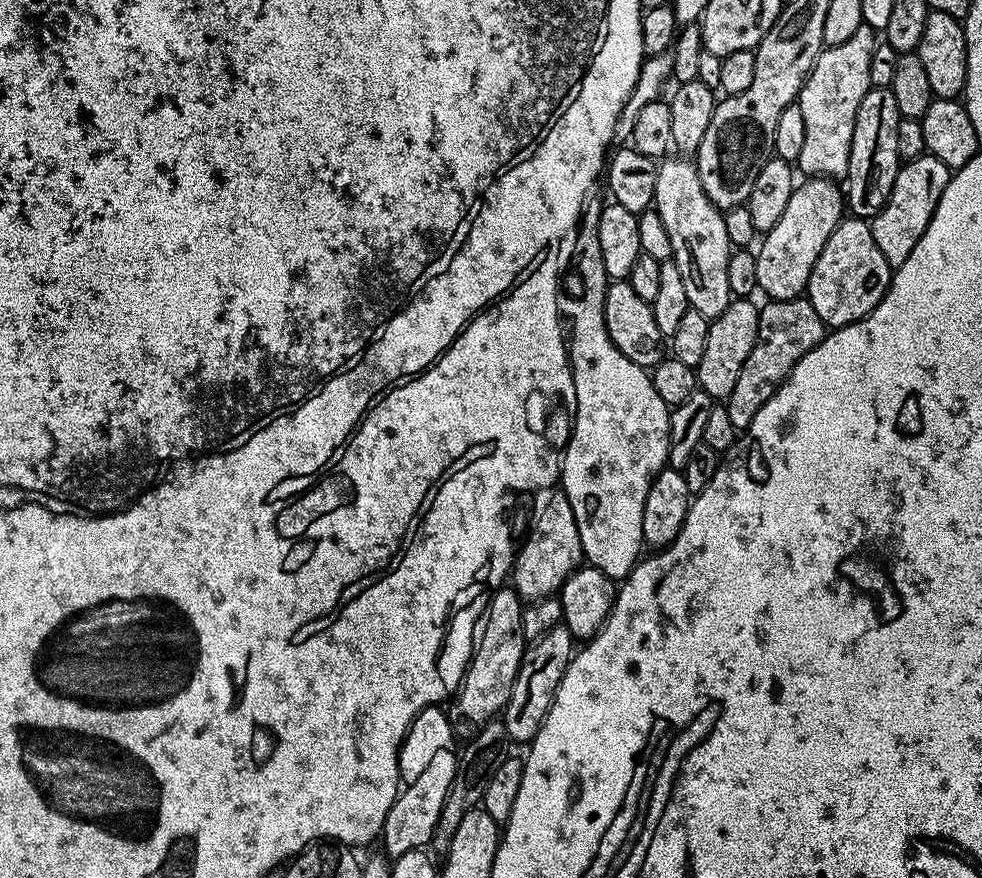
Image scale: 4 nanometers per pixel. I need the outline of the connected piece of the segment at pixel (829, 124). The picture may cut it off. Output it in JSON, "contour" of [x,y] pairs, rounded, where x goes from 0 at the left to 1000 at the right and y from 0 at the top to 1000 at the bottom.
{"contour":[[[884,27],[874,30],[862,48],[842,52],[831,64],[823,88],[815,100],[813,117],[821,142],[821,158],[817,175],[810,186],[823,203],[859,203],[866,189],[866,166],[870,157],[870,139],[874,134],[874,121],[888,99],[886,93],[886,66],[894,49],[893,33]]]}

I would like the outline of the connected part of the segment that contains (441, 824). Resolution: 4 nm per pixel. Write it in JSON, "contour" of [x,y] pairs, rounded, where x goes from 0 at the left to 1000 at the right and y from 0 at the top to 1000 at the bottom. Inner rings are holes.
{"contour":[[[512,819],[500,820],[487,837],[471,849],[473,858],[466,861],[462,891],[458,891],[458,900],[454,904],[454,913],[450,913],[450,927],[446,927],[446,941],[442,953],[442,966],[448,973],[455,972],[458,959],[462,954],[462,945],[466,945],[470,932],[479,927],[479,923],[490,919],[495,904],[495,895],[499,895],[499,886],[503,886],[503,877],[507,877],[509,869],[513,867],[515,853],[519,844],[515,836],[515,827]]]}

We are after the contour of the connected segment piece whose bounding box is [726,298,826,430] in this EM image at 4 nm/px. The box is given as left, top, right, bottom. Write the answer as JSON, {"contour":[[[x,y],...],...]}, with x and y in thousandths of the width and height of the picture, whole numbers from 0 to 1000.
{"contour":[[[822,339],[786,342],[774,351],[768,399],[764,399],[764,408],[760,408],[756,426],[752,426],[752,435],[747,435],[747,444],[739,457],[743,481],[747,481],[751,490],[760,490],[764,481],[768,481],[768,472],[780,462],[782,454],[790,448],[790,441],[805,428],[807,418],[822,401],[829,399],[829,394],[837,391],[840,382],[841,370],[837,362],[833,362],[833,353],[829,353]]]}

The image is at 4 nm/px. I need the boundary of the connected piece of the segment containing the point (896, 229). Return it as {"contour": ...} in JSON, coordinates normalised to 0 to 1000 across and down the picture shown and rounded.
{"contour":[[[944,175],[918,186],[902,235],[886,251],[890,276],[894,276],[898,294],[902,294],[909,308],[916,305],[919,298],[927,294],[931,280],[935,280],[935,271],[943,267],[943,257],[947,257],[947,248],[951,248],[951,239],[959,226],[959,216],[963,216],[969,198],[970,192],[965,191],[963,185]]]}

